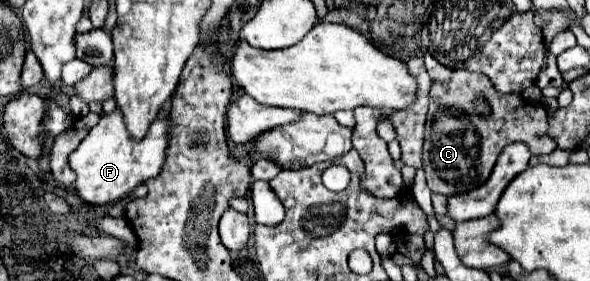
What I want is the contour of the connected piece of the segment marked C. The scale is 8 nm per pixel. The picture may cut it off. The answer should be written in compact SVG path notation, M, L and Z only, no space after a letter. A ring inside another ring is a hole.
M455 68L447 82L433 80L429 90L429 114L423 140L423 170L427 174L431 192L451 196L477 188L489 178L503 146L517 140L529 144L533 154L553 152L557 148L555 140L541 130L541 124L545 124L541 120L545 120L547 114L541 106L537 108L535 104L539 102L527 102L517 92L501 94L493 88L493 82L485 74L471 74L461 68ZM477 94L483 94L491 106L491 116L487 120L473 112L473 100Z

